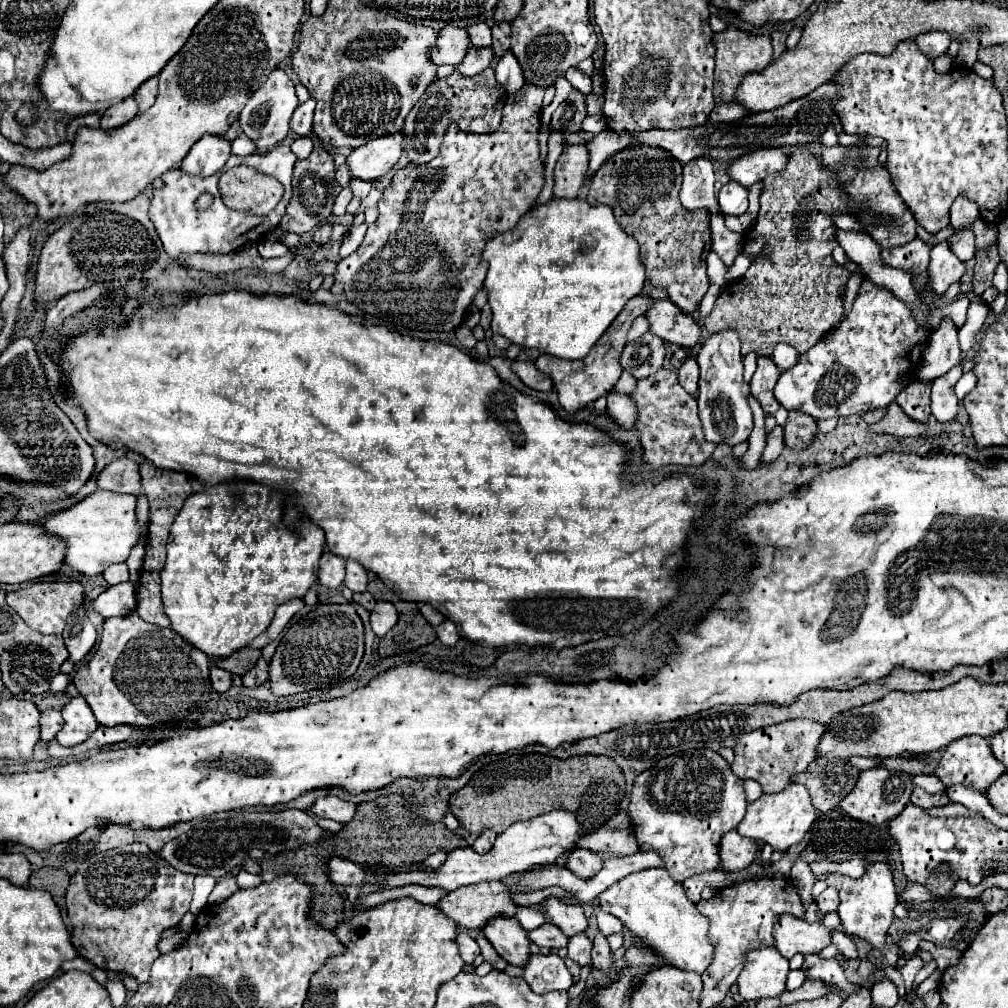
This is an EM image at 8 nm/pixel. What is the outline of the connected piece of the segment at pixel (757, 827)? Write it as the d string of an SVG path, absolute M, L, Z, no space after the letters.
M791 784L791 788L785 788L785 792L779 794L763 794L759 800L751 802L747 806L747 814L741 820L737 832L741 836L761 840L765 844L771 844L775 852L787 850L789 846L803 840L805 832L815 820L815 808L809 798L809 790L801 784Z

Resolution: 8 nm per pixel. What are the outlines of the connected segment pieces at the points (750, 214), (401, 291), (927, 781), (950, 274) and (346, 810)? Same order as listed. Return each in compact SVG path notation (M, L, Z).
M754 184L749 188L748 200L749 206L741 216L725 216L726 226L729 230L737 232L744 236L751 225L755 222L759 212L759 195L762 191L761 184Z
M525 84L525 88L517 92L517 98L517 102L505 104L497 132L457 132L453 124L435 160L429 164L409 162L395 172L391 186L379 202L379 220L369 226L363 244L351 256L337 262L337 272L333 274L335 282L341 280L345 284L345 298L359 310L383 320L385 326L395 330L449 332L463 322L467 308L485 282L487 264L481 254L487 240L499 232L509 232L535 204L545 184L537 144L543 90Z
M919 774L913 777L913 783L915 786L921 786L925 792L929 794L935 794L935 792L943 792L945 786L941 784L941 780L937 780L937 776Z
M947 242L933 246L929 264L929 278L931 278L929 284L935 296L943 296L953 282L959 282L965 276L965 270L967 266L961 260L957 260L957 256L953 256Z
M325 796L325 798L319 798L311 810L313 814L321 816L321 818L329 818L329 820L337 820L341 824L347 824L349 820L353 820L355 816L355 804L351 802L345 802L341 798L335 798L335 796Z

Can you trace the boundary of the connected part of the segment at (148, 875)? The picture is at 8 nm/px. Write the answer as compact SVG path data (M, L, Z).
M127 844L101 854L89 856L77 872L71 876L67 886L67 914L73 924L71 942L79 956L87 958L93 966L105 972L121 972L133 976L137 982L149 980L149 970L159 956L159 940L163 932L181 922L189 912L193 898L193 874L179 872L169 862L153 854L145 844Z

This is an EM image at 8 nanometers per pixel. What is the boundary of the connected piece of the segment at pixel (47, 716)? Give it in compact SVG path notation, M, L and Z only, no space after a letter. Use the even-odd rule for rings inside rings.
M45 710L41 714L41 722L39 722L39 730L41 730L41 742L47 744L51 740L55 740L57 732L61 730L61 712L59 710Z

